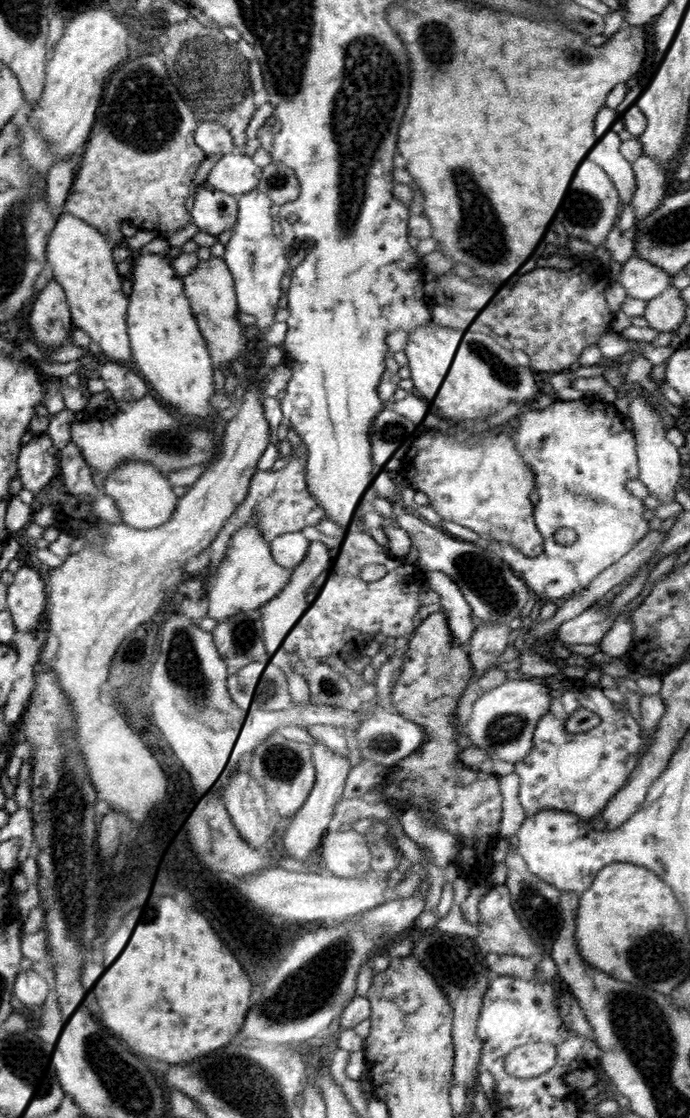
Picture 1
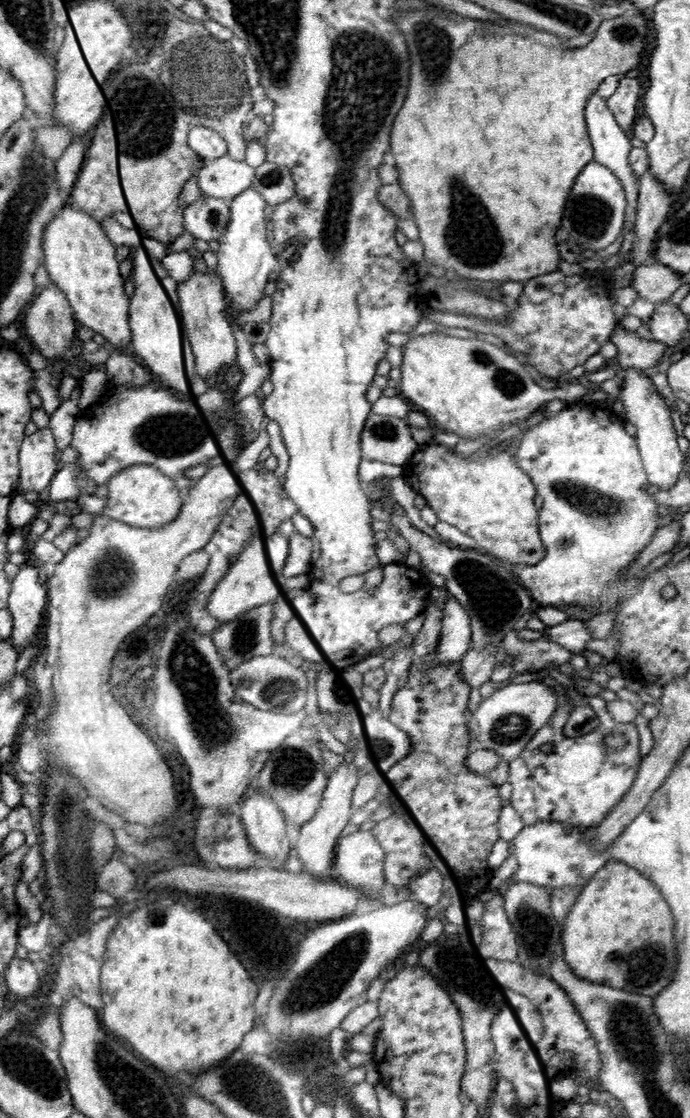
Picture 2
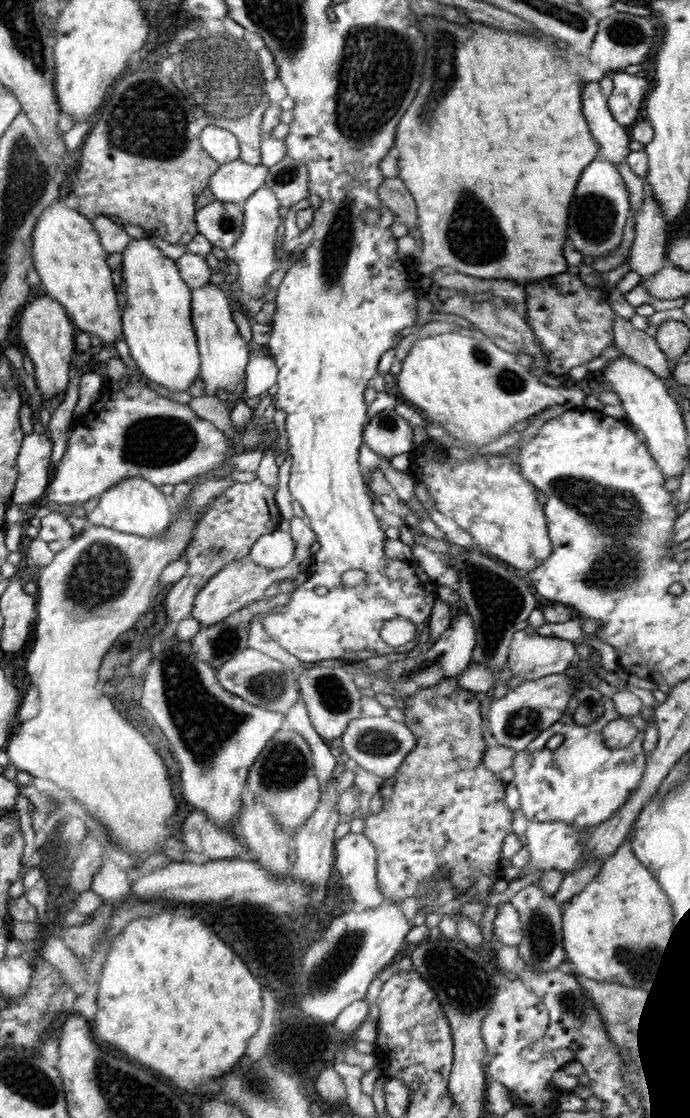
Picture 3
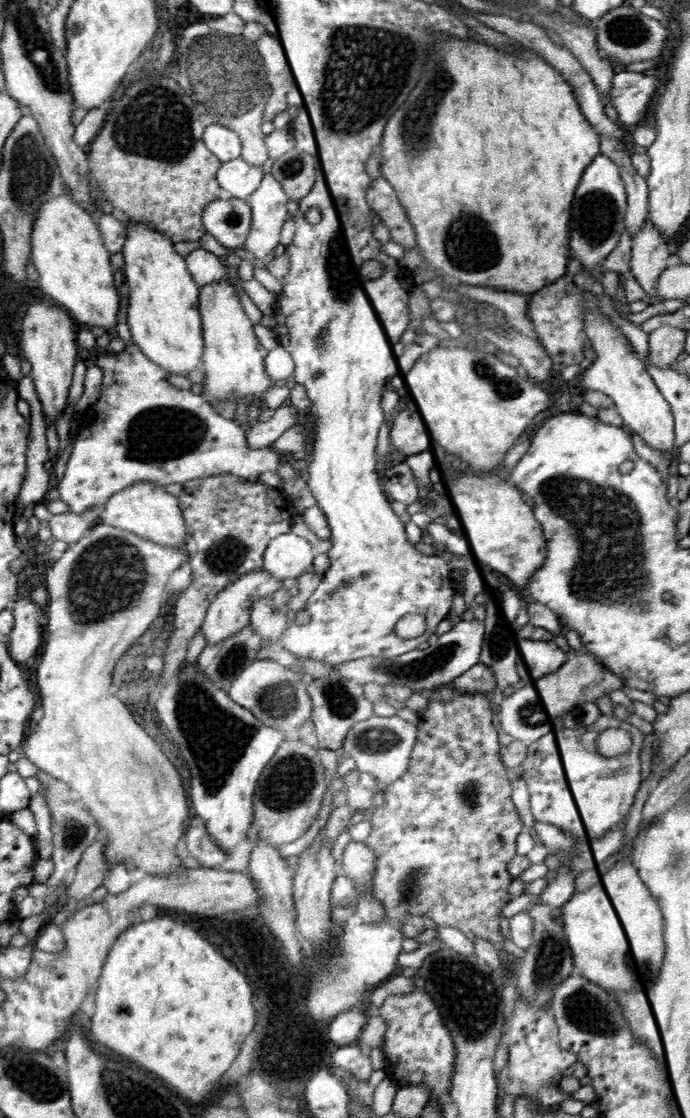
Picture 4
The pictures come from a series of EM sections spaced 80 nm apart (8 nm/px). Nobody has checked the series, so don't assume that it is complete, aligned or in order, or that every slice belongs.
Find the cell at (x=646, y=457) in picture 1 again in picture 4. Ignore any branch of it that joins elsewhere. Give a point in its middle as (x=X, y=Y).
(x=617, y=372)

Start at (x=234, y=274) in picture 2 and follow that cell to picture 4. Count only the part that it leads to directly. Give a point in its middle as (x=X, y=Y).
(x=269, y=203)

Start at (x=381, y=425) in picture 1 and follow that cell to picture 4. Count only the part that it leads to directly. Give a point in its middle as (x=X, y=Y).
(x=410, y=433)

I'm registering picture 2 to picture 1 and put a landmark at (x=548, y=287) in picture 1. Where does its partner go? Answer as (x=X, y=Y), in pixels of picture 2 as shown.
(x=552, y=292)

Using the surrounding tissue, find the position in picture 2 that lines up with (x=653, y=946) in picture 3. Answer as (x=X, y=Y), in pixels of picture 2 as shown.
(x=648, y=952)

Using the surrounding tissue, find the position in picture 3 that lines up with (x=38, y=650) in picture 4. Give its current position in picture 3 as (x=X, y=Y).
(x=27, y=649)

